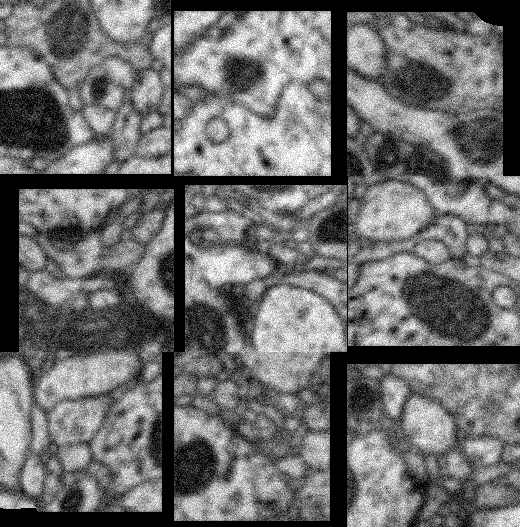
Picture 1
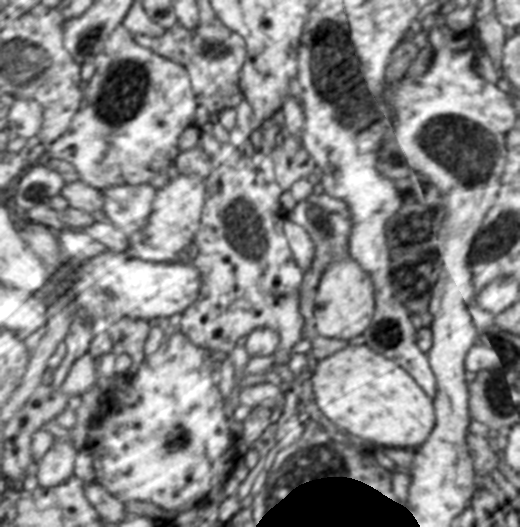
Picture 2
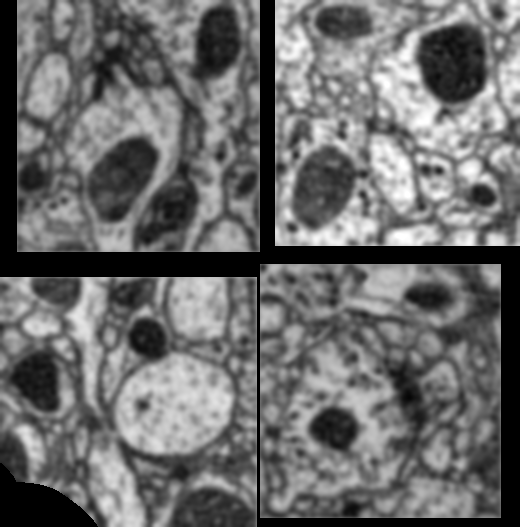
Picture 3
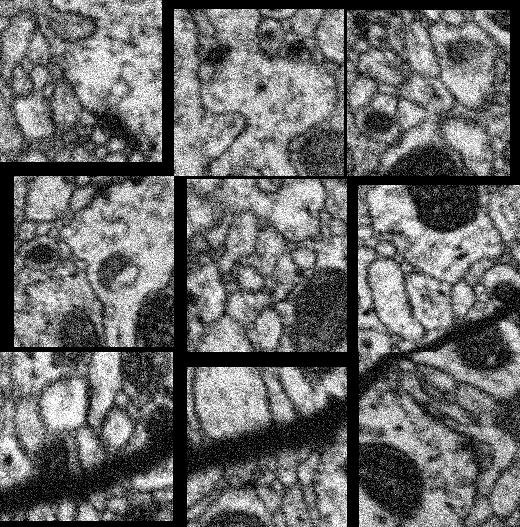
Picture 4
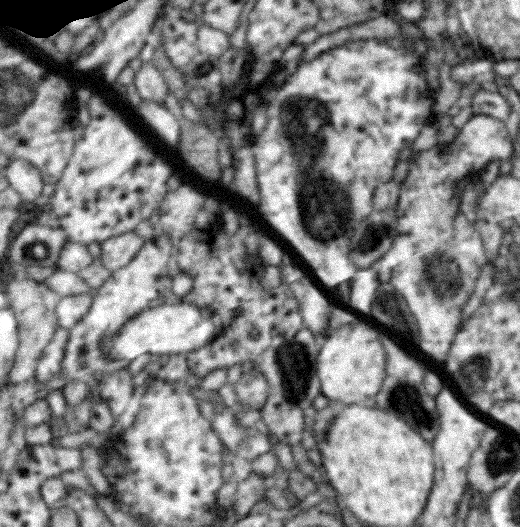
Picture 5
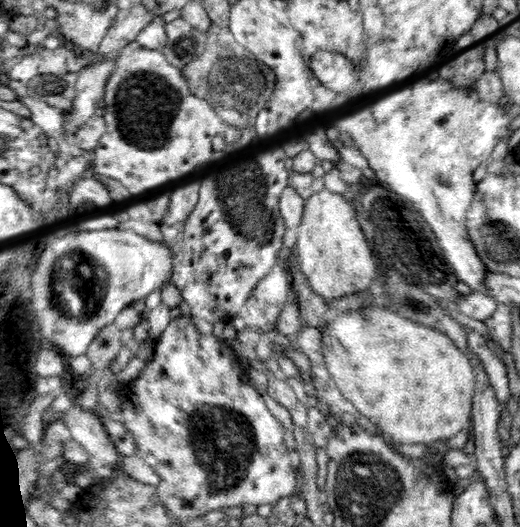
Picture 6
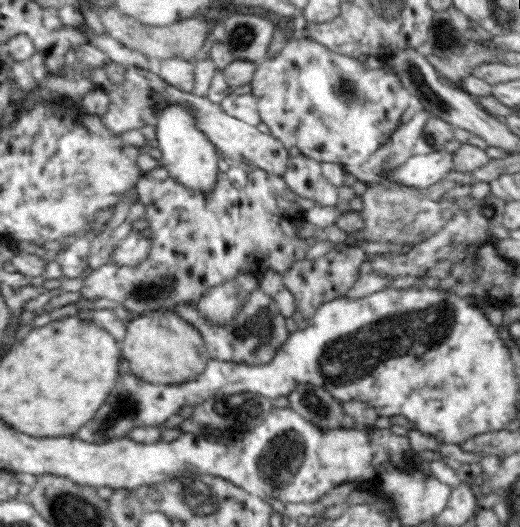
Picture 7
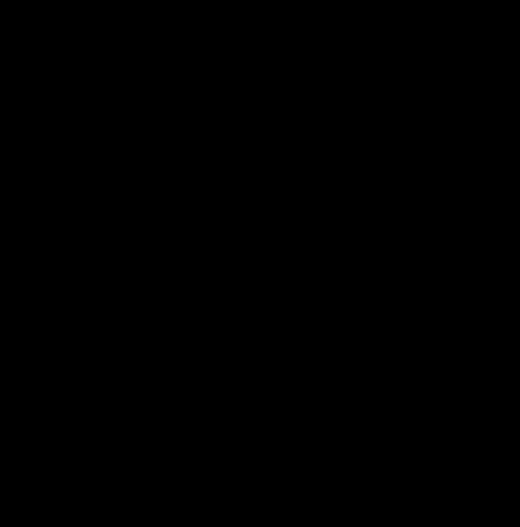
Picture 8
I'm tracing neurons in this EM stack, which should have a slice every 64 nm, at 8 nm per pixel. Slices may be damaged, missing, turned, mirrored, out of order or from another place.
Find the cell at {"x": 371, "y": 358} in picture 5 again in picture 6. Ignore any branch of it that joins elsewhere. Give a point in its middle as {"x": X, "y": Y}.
{"x": 333, "y": 250}

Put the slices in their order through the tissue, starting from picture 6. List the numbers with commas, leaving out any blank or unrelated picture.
6, 4, 1, 3, 2, 7, 5

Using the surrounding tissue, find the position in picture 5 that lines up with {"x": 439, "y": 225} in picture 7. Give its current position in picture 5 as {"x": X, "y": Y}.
{"x": 201, "y": 137}

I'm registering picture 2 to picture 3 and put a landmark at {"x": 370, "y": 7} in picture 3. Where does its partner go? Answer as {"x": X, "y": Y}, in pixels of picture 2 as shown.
{"x": 187, "y": 33}

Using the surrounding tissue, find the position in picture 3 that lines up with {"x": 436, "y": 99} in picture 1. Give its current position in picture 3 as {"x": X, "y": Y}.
{"x": 86, "y": 245}

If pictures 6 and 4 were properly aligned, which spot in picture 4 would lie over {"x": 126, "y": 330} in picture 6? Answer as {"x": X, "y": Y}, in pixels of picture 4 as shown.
{"x": 445, "y": 389}

